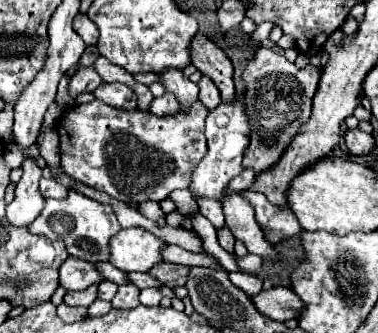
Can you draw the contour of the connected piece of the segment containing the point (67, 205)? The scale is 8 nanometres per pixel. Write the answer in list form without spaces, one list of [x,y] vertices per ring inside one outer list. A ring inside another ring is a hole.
[[[68,189],[66,199],[46,199],[42,213],[28,225],[30,233],[40,233],[50,239],[64,241],[64,245],[72,257],[78,257],[78,259],[84,259],[90,263],[106,261],[106,243],[120,229],[122,227],[110,205],[98,203],[82,193],[76,193],[74,189]]]

